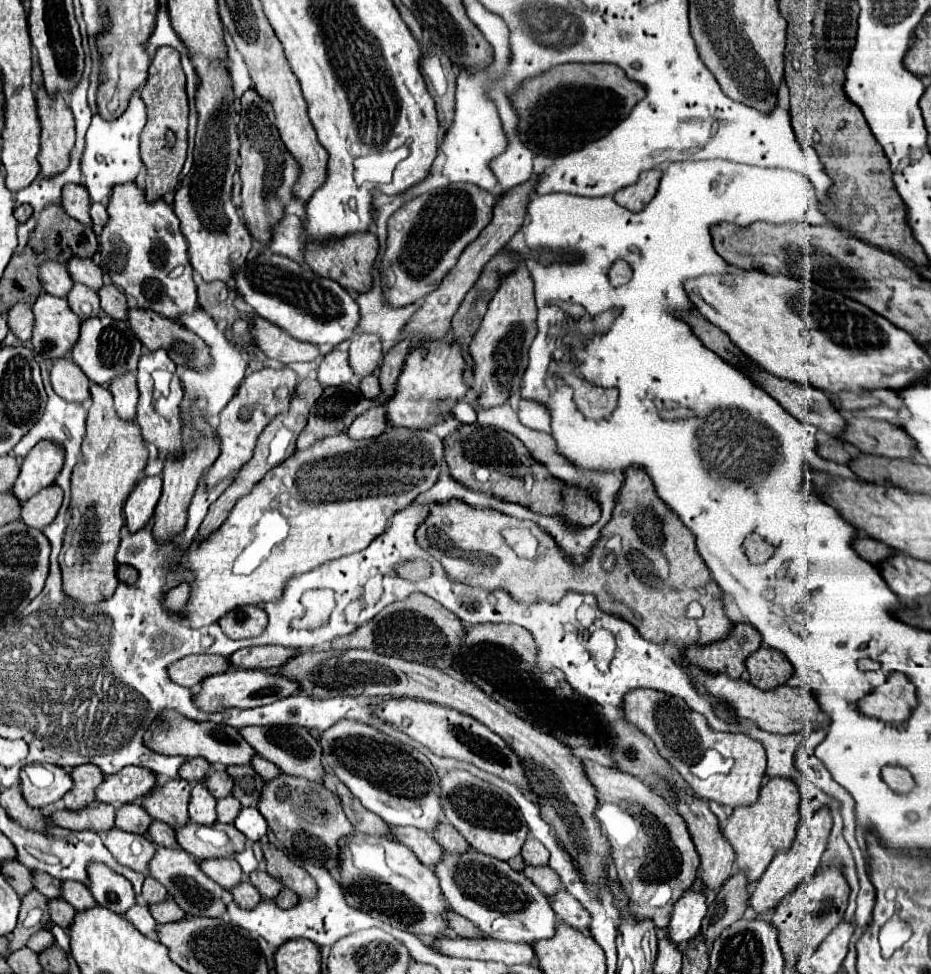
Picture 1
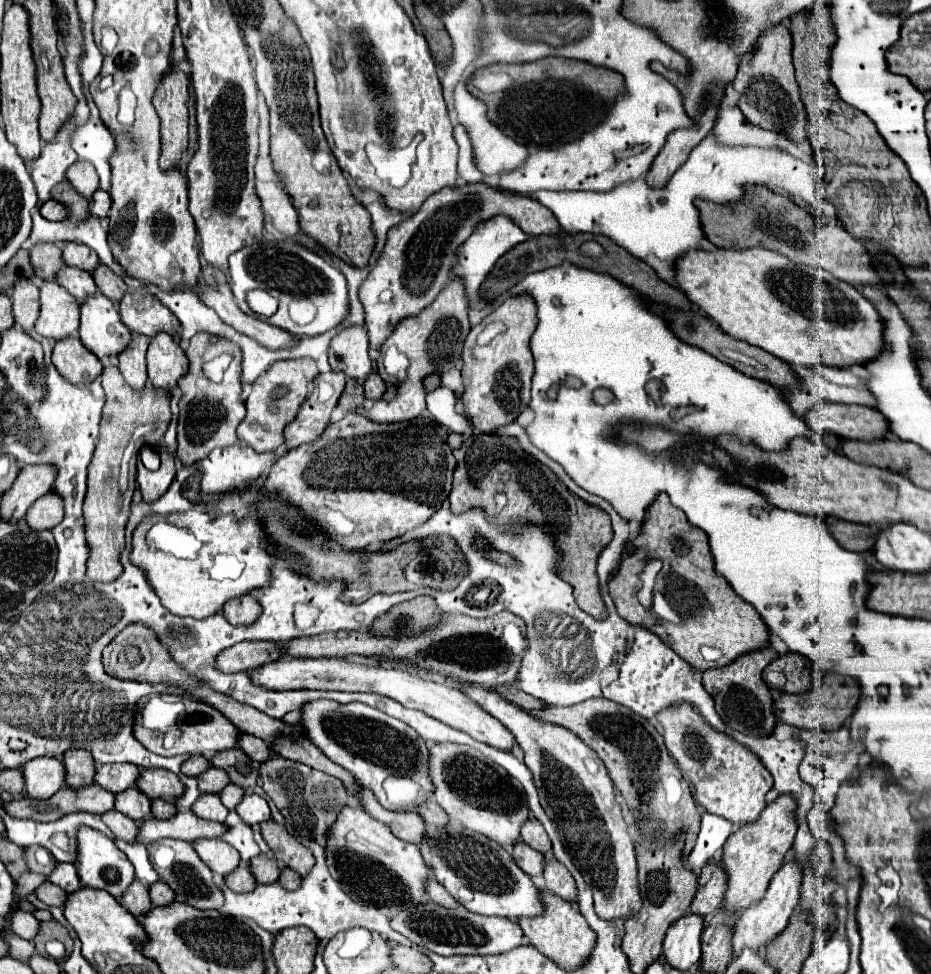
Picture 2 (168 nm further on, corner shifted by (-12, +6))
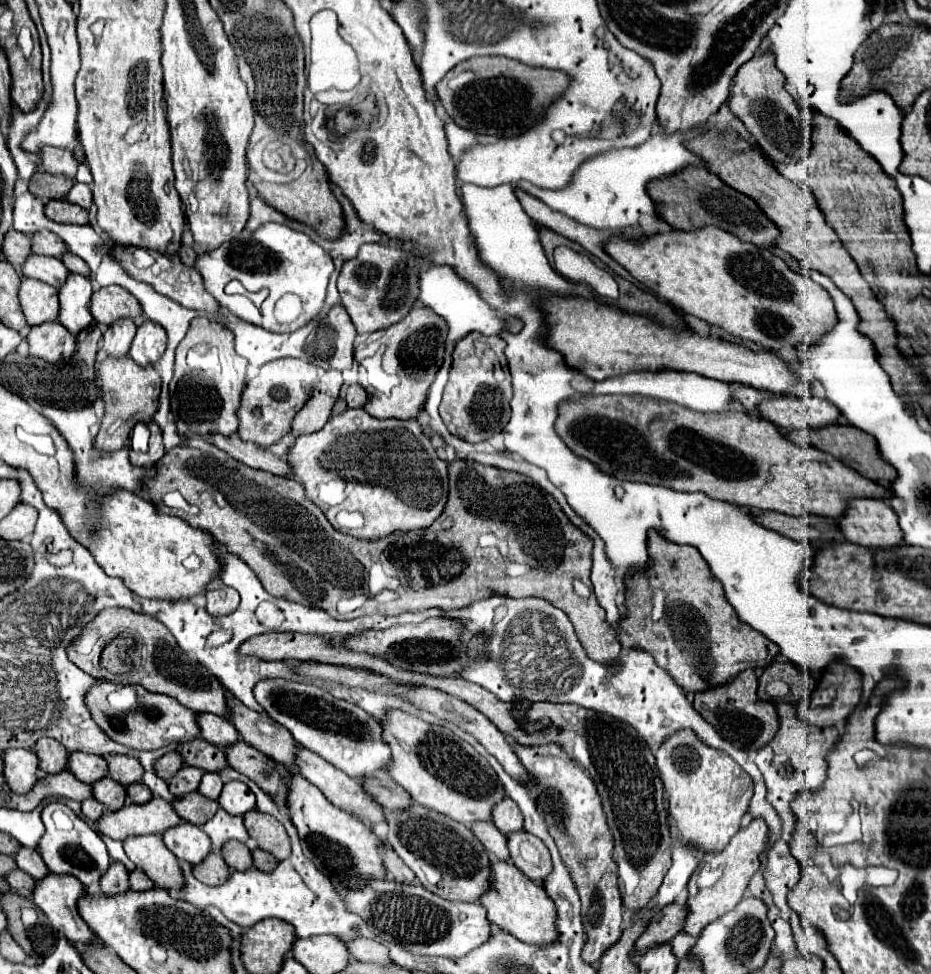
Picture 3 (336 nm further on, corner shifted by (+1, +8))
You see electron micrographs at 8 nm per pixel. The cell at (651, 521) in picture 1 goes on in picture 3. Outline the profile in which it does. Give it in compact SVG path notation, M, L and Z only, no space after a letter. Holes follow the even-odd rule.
M650 532L648 552L652 564L646 572L636 572L626 582L628 616L618 630L620 644L640 648L654 656L684 692L704 692L732 682L746 668L766 668L778 654L778 646L760 632L742 624L736 610L726 600L722 584L712 576L710 566L694 546L680 546ZM654 588L668 592L668 610L660 622L650 618L650 596ZM698 670L710 670L710 680L700 678Z

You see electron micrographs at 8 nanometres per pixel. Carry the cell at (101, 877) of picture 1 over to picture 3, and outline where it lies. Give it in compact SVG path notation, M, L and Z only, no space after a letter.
M62 802L46 804L42 808L42 822L46 826L46 832L38 842L38 854L46 862L48 870L54 874L72 874L84 886L98 882L110 864L110 856L102 838Z

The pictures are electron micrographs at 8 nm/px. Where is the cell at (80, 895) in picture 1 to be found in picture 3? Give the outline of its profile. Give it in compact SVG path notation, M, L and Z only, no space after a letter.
M20 846L20 848L16 850L14 860L16 860L16 866L18 866L18 868L22 868L24 872L28 872L28 874L34 876L36 880L40 880L40 878L44 878L44 876L48 874L46 864L42 862L42 858L40 858L40 854L38 854L36 850L30 850L30 848Z

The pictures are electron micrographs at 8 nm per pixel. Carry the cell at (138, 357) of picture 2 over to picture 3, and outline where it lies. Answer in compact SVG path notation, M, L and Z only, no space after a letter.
M126 318L126 320L118 320L112 322L108 326L108 330L104 332L104 344L102 348L110 354L110 356L126 356L130 350L130 344L134 340L136 334L136 324L134 320Z

